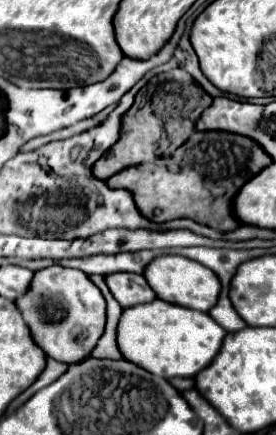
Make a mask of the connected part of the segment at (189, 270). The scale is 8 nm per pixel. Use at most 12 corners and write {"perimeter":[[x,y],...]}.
{"perimeter":[[163,255],[145,271],[159,299],[205,311],[219,277],[191,259]]}

